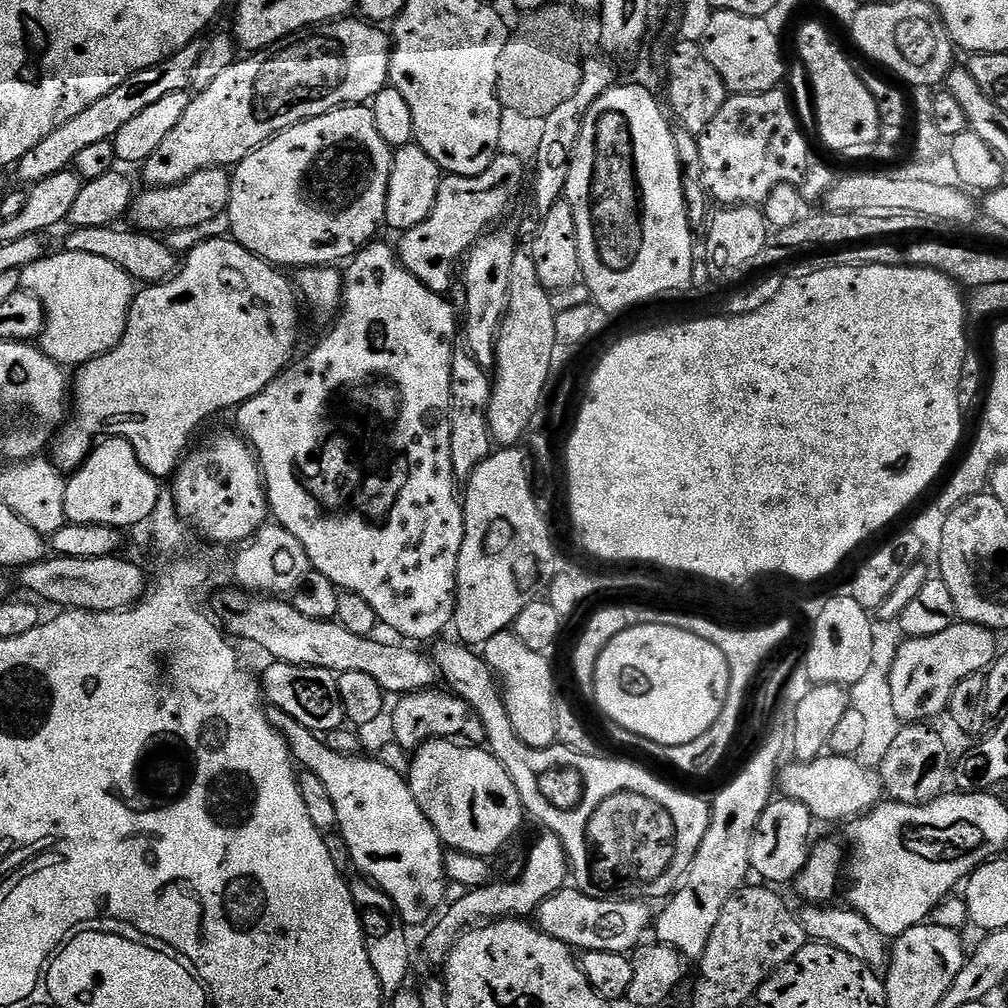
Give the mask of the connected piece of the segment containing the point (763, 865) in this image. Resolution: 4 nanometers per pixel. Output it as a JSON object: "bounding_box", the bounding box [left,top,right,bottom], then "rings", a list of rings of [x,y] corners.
{"bounding_box":[748,798,814,886],"rings":[[[783,798],[773,799],[772,803],[766,806],[762,818],[758,818],[758,826],[754,830],[754,838],[750,842],[748,863],[751,871],[755,875],[757,872],[764,879],[761,881],[767,882],[769,885],[780,886],[776,884],[788,883],[788,885],[791,885],[806,866],[809,851],[813,847],[814,837],[812,838],[812,824],[814,825],[814,818],[810,814],[810,810],[806,806],[802,806],[802,802],[794,802],[793,800]]]}

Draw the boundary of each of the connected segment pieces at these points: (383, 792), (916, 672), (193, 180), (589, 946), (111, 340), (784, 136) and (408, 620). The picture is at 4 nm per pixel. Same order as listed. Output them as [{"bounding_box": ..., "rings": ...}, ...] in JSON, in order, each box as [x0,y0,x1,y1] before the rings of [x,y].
[{"bounding_box":[267,707,446,926],"rings":[[[269,707],[267,714],[268,721],[279,732],[284,733],[284,739],[288,741],[288,747],[292,749],[293,757],[301,765],[304,763],[303,767],[307,771],[318,774],[318,778],[322,778],[322,783],[326,785],[330,799],[334,801],[336,828],[350,850],[350,858],[355,871],[375,884],[393,900],[405,925],[412,926],[412,924],[422,923],[431,914],[432,908],[438,907],[444,900],[446,846],[440,841],[440,835],[434,830],[430,818],[426,818],[426,814],[422,814],[422,806],[418,806],[406,777],[398,774],[398,770],[394,770],[391,763],[384,761],[383,764],[380,760],[367,760],[364,754],[347,756],[330,750],[327,743],[317,733],[302,726],[302,722],[294,722],[294,718],[290,718],[290,714],[286,714],[282,710]]]},{"bounding_box":[889,622,996,722],"rings":[[[957,622],[950,626],[950,630],[942,630],[942,634],[905,639],[889,672],[898,719],[902,722],[928,722],[931,716],[943,713],[962,678],[983,673],[996,663],[996,636],[991,628]]]},{"bounding_box":[130,168,232,234],"rings":[[[207,168],[180,184],[169,188],[148,188],[141,196],[139,193],[132,201],[130,220],[145,234],[171,234],[178,230],[190,230],[194,226],[202,226],[202,222],[210,222],[210,218],[225,215],[231,189],[232,178],[224,168]]]},{"bounding_box":[538,886,654,954],"rings":[[[565,886],[541,902],[538,927],[547,936],[558,938],[573,950],[628,954],[641,943],[639,940],[643,938],[644,931],[647,928],[649,931],[653,923],[654,912],[647,907],[651,908],[644,900],[595,900],[582,894],[575,886]]]},{"bounding_box":[20,250,134,366],"rings":[[[63,250],[57,252],[57,256],[46,254],[38,262],[26,266],[20,273],[20,287],[35,295],[44,307],[44,328],[38,337],[38,347],[54,362],[79,366],[118,346],[126,330],[128,311],[132,309],[134,281],[123,268],[114,266],[114,262],[106,262],[106,258]]]},{"bounding_box":[699,88,810,206],"rings":[[[772,88],[769,92],[758,94],[729,95],[727,102],[718,110],[714,122],[699,133],[700,157],[702,158],[702,178],[705,189],[724,206],[760,206],[776,188],[784,184],[797,186],[804,180],[810,163],[808,157],[808,140],[792,113],[792,104],[788,96],[780,88]]]},{"bounding_box":[235,242,464,642],"rings":[[[373,242],[367,244],[360,249],[355,256],[352,257],[347,265],[346,271],[343,273],[344,278],[344,299],[341,303],[338,315],[335,317],[332,329],[317,342],[312,348],[312,353],[309,356],[304,356],[297,359],[295,362],[288,365],[280,375],[274,378],[274,382],[270,382],[270,386],[266,386],[266,390],[262,390],[258,394],[254,394],[254,398],[250,398],[246,403],[241,404],[235,409],[236,424],[239,435],[247,439],[251,449],[256,453],[260,462],[260,471],[264,474],[264,486],[268,494],[268,507],[271,515],[274,517],[275,523],[291,534],[294,538],[298,538],[298,542],[302,542],[302,546],[308,555],[309,565],[315,571],[321,572],[326,578],[330,578],[330,582],[334,582],[337,589],[353,592],[354,594],[362,594],[362,598],[366,598],[366,602],[370,602],[370,606],[374,606],[374,614],[377,621],[381,625],[384,624],[388,628],[393,628],[400,637],[408,642],[416,642],[412,640],[432,640],[435,641],[440,631],[444,627],[453,623],[456,615],[456,575],[458,574],[458,554],[462,550],[462,538],[464,537],[464,506],[461,497],[458,495],[458,481],[454,474],[454,466],[450,460],[450,362],[452,354],[458,344],[458,312],[452,309],[452,304],[441,293],[430,290],[422,282],[418,282],[418,278],[414,278],[414,274],[410,274],[410,270],[406,270],[400,265],[400,257],[397,249],[392,248],[388,244],[379,244]]]}]

